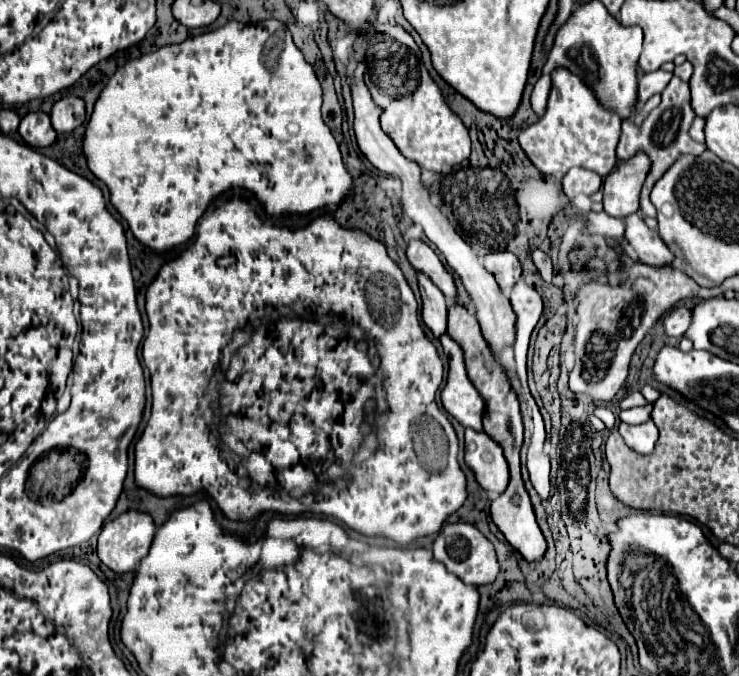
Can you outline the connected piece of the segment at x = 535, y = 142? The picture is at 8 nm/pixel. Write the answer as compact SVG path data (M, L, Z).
M555 68L551 82L547 112L537 124L519 134L521 148L539 172L547 176L561 178L573 166L579 166L605 178L617 166L615 146L621 136L621 118L605 108L597 96L593 96L593 90L567 68Z

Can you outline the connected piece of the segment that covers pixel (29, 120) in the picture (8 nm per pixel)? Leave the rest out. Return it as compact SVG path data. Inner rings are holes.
M29 112L21 124L19 124L19 134L21 138L33 146L33 148L43 148L43 146L51 146L57 138L57 132L51 126L49 114L45 112Z

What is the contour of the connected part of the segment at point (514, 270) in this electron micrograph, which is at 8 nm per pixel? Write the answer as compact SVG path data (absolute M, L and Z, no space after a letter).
M491 252L483 258L485 268L495 276L499 288L507 294L521 276L521 266L515 254L511 252Z

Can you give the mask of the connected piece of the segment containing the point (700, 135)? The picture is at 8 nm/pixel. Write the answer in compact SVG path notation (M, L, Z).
M696 117L690 127L689 134L697 142L705 142L704 135L705 119Z

